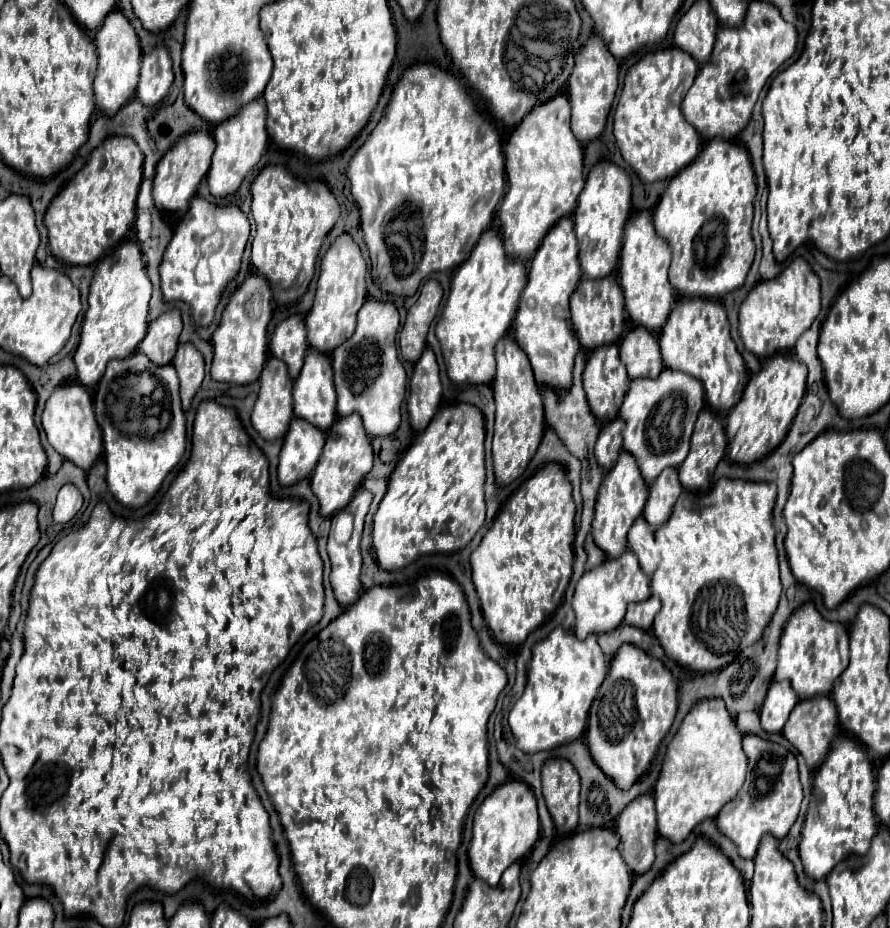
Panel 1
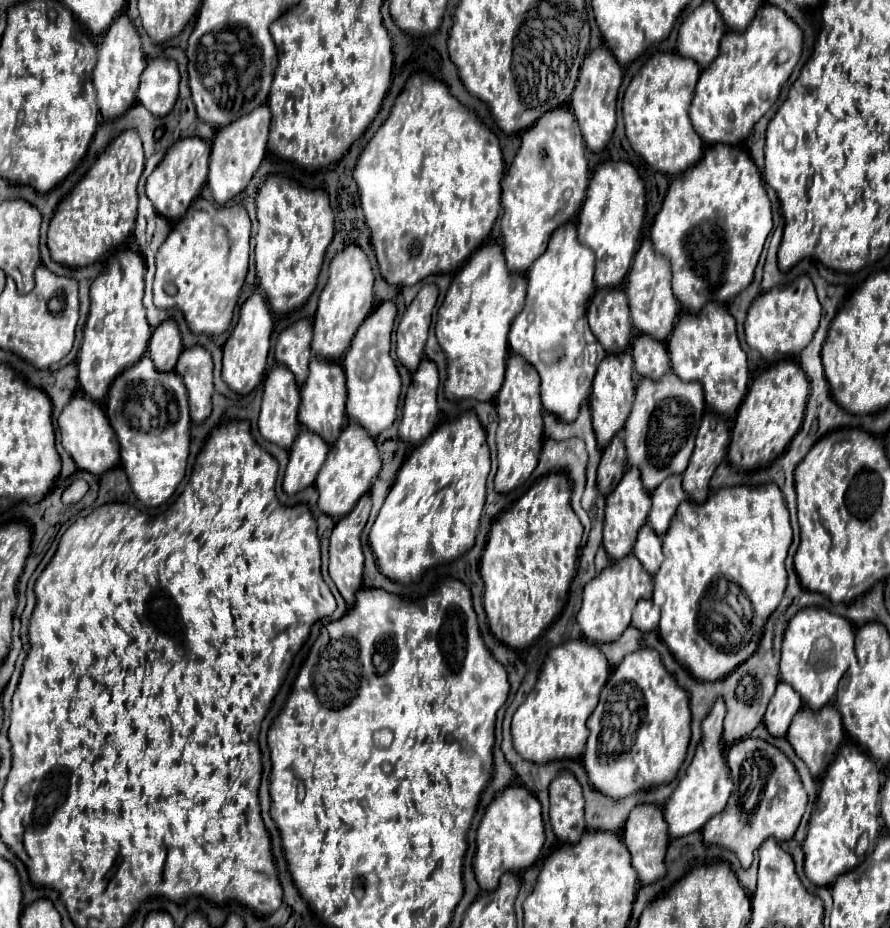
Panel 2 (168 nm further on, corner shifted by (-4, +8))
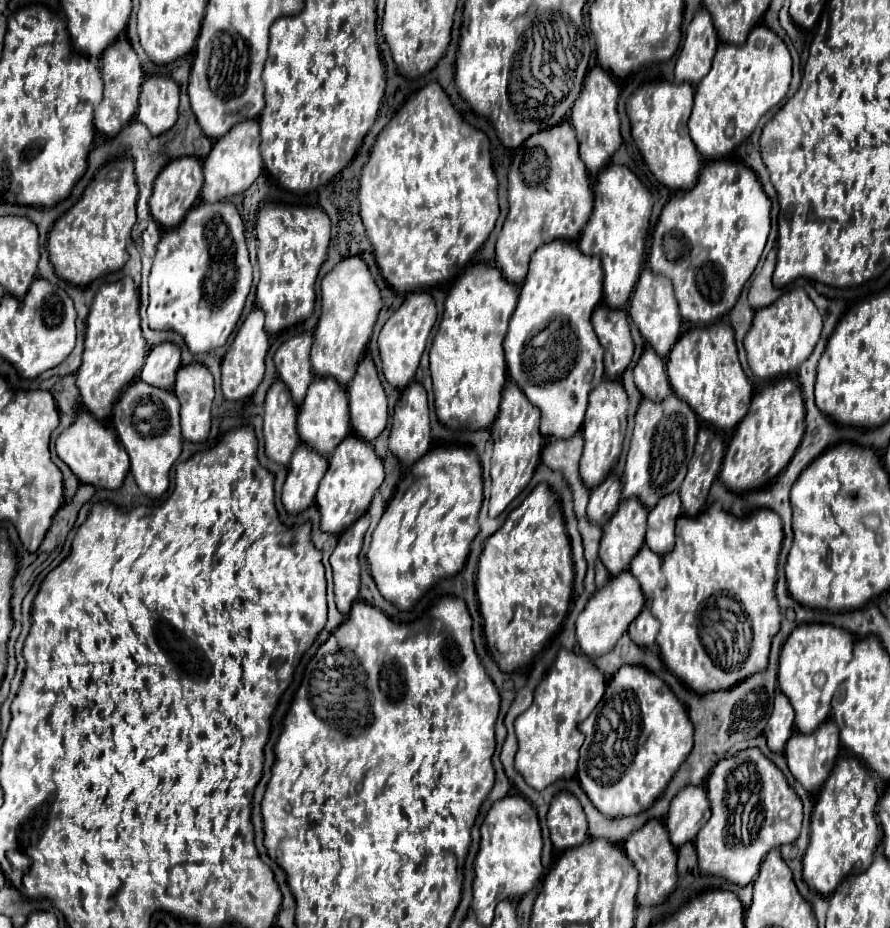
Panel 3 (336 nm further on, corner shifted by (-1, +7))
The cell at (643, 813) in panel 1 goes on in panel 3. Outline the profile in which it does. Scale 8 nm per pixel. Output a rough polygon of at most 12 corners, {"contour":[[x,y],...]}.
{"contour":[[650,819],[624,841],[638,869],[638,905],[676,887],[676,847]]}

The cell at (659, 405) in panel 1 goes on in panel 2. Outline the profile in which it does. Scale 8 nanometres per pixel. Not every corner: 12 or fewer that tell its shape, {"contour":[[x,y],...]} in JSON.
{"contour":[[641,378],[623,428],[647,492],[685,472],[705,400]]}

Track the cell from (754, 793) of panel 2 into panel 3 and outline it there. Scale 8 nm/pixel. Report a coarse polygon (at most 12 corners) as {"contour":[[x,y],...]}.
{"contour":[[758,749],[716,763],[700,871],[748,885],[802,801]]}

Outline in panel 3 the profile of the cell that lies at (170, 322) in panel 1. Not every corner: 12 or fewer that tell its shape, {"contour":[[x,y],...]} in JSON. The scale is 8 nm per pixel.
{"contour":[[174,343],[150,349],[142,381],[172,389],[180,369]]}

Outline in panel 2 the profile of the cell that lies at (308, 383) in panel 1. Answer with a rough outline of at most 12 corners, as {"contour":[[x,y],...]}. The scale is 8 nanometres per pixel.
{"contour":[[313,358],[299,424],[333,444],[345,426],[343,368]]}

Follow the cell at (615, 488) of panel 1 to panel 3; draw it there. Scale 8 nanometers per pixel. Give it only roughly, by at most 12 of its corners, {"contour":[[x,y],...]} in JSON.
{"contour":[[618,505],[600,541],[610,575],[628,569],[644,545],[648,509]]}

